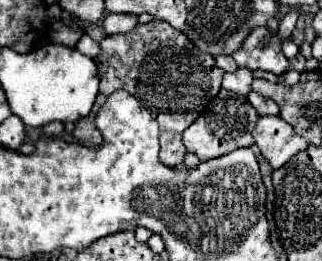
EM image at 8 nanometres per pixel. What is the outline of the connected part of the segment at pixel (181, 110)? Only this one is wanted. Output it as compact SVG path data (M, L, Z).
M152 20L150 24L138 24L134 32L106 36L100 42L100 56L96 56L94 62L100 72L100 92L92 112L74 124L72 136L82 144L100 146L104 138L94 126L94 116L104 100L114 90L122 88L134 94L134 98L154 114L154 120L160 126L160 162L168 168L180 166L186 156L182 132L220 92L224 72L216 68L214 58L210 54L196 52L192 42L168 22Z

